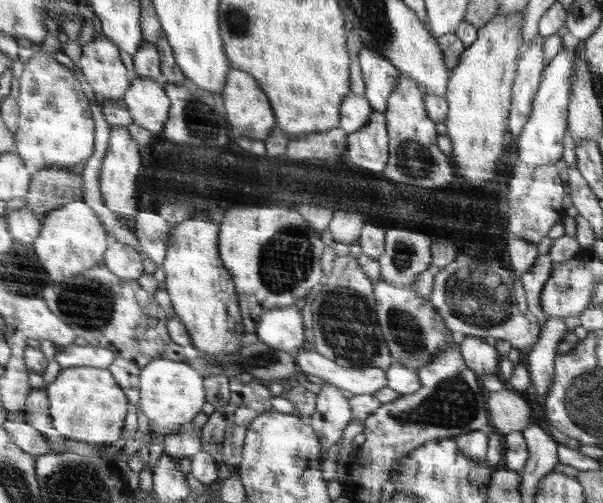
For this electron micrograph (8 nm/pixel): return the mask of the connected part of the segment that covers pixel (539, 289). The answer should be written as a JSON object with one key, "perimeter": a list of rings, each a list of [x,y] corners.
{"perimeter":[[[540,255],[531,270],[520,277],[525,289],[528,310],[537,317],[537,322],[544,323],[547,316],[542,309],[541,298],[544,286],[552,276],[553,268],[555,268],[555,264],[552,259],[548,255]]]}

